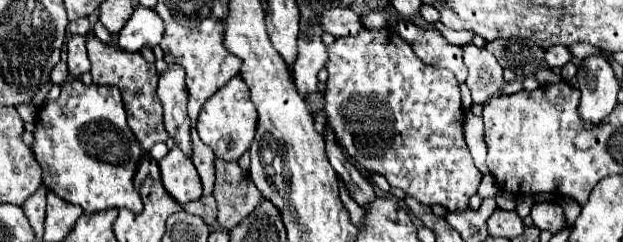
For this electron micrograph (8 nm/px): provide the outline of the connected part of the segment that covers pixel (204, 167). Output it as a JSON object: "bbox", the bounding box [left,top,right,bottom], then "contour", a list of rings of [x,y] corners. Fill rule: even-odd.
{"bbox":[192,127,214,195],"contour":[[[192,127],[192,139],[194,139],[194,167],[198,169],[198,175],[202,179],[204,185],[204,193],[202,195],[210,195],[212,187],[214,187],[214,153],[210,153],[210,147],[202,145],[202,141],[196,135],[196,127]]]}

